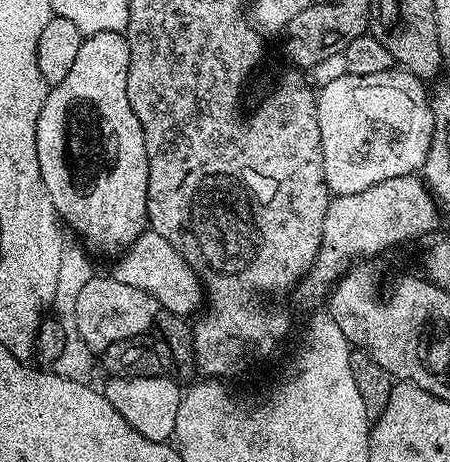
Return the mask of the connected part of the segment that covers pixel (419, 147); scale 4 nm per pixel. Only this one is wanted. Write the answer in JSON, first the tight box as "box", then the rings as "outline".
{"box":[316,68,434,195],"outline":[[[393,68],[386,72],[374,72],[371,76],[354,76],[343,74],[338,80],[330,80],[330,84],[320,86],[316,95],[316,107],[318,108],[318,132],[322,132],[322,160],[326,172],[326,184],[333,195],[353,194],[354,192],[366,192],[374,184],[382,184],[382,180],[394,180],[394,176],[406,176],[423,171],[426,152],[430,150],[430,140],[434,132],[434,116],[429,91],[424,91],[425,83],[416,78],[403,68]]]}

